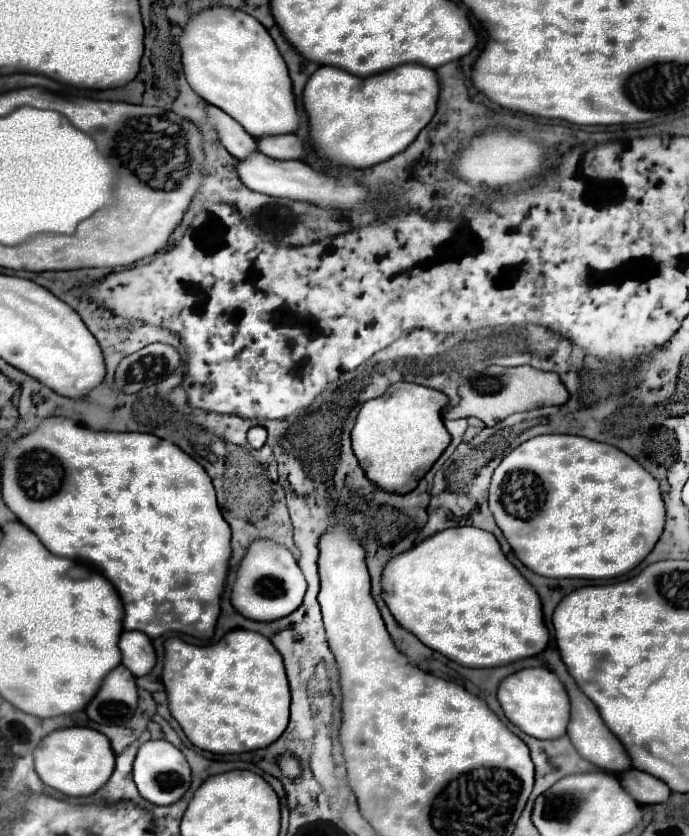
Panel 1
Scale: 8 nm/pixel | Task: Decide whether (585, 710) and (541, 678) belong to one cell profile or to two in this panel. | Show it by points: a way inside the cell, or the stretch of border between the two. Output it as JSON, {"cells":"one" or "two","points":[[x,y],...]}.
{"cells":"two","points":[[548,667],[556,675],[559,675],[559,678],[566,685],[568,695],[570,696],[571,717],[569,727],[567,728],[567,735]]}

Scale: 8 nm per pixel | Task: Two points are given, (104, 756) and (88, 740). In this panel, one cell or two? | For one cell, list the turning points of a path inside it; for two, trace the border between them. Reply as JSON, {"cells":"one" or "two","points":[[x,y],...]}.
{"cells":"one","points":[[96,747]]}

